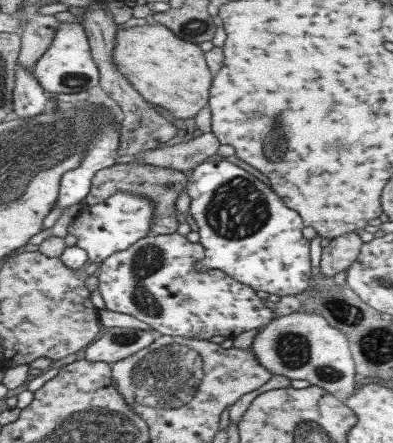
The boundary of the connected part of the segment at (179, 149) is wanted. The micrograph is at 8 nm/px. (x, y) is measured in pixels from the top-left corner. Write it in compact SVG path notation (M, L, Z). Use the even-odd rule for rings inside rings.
M211 131L187 142L181 141L164 149L153 149L139 155L144 158L142 164L189 173L207 158L217 154L219 146L219 138Z

